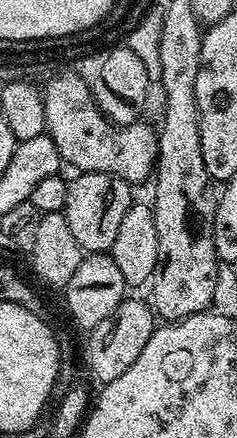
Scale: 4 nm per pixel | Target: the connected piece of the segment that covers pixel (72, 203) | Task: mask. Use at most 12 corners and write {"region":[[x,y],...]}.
{"region":[[79,172],[62,211],[84,253],[110,253],[132,185]]}

